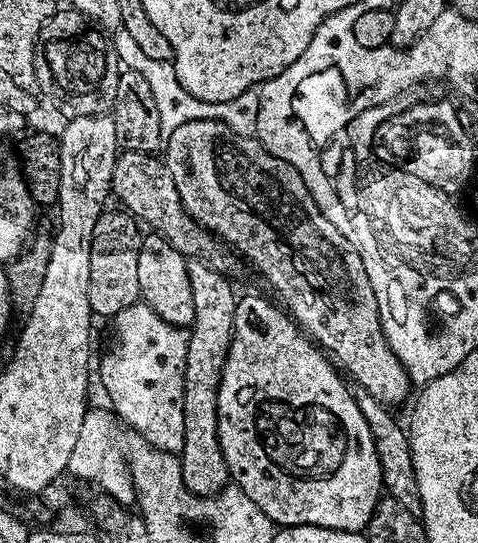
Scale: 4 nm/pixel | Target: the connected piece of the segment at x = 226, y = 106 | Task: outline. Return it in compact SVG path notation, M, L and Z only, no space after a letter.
M122 28L114 31L113 41L120 63L126 69L141 72L141 76L145 76L145 81L148 82L154 99L157 100L157 112L161 116L161 128L164 135L171 134L173 128L181 128L181 124L189 124L189 120L212 118L225 123L229 128L233 128L233 132L237 132L241 136L256 137L257 112L259 111L258 89L241 92L241 96L233 96L233 100L206 102L185 92L185 88L181 88L181 84L177 80L174 62L152 60L151 57L145 56L145 52L134 42L133 36L129 36L129 32L125 32Z

